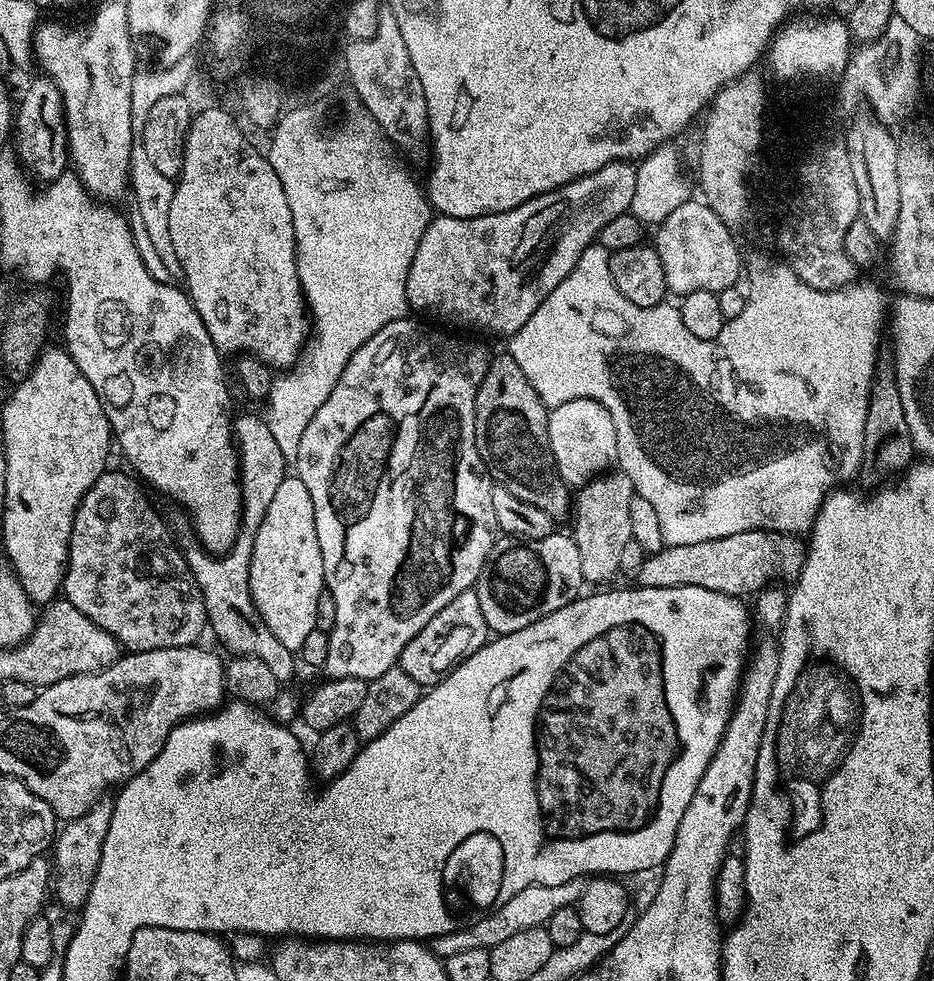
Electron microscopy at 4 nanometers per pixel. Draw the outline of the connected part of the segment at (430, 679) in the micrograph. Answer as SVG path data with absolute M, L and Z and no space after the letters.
M469 590L458 594L458 598L446 602L410 642L402 650L398 667L406 670L414 682L421 686L431 686L443 680L449 672L456 669L461 660L465 660L470 654L474 654L482 645L488 643L490 633L486 626L486 618L482 618L482 606L478 603L478 594L475 590Z

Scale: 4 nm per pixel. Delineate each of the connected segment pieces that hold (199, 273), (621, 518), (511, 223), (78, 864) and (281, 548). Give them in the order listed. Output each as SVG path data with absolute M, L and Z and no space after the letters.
M208 108L205 112L197 111L188 128L188 137L184 143L184 165L178 179L175 181L174 198L170 202L170 242L174 242L174 254L178 254L178 262L184 271L183 287L189 300L202 318L206 330L212 339L212 345L221 354L236 352L255 356L262 363L276 370L288 370L301 359L310 336L310 316L306 311L306 297L300 287L300 276L296 272L296 235L294 222L290 214L290 206L286 194L282 190L282 182L278 182L278 174L274 174L274 166L268 161L267 155L260 152L244 137L242 129L236 125L236 120L224 108Z
M608 470L591 477L581 488L584 489L574 496L576 525L570 529L570 535L578 546L578 554L582 554L585 581L604 580L612 571L617 571L622 546L633 539L630 526L630 498L634 495L632 480L625 472Z
M613 160L611 164L602 166L585 176L579 176L577 180L571 180L570 183L555 188L553 192L543 192L540 196L530 198L525 204L520 204L505 212L487 212L485 216L475 216L474 218L437 215L435 218L429 219L428 229L426 234L422 234L422 242L418 242L418 250L414 254L406 278L406 294L409 305L413 309L417 308L420 312L437 312L438 315L445 316L446 319L453 320L456 324L473 324L474 327L485 328L486 331L493 332L496 336L511 338L515 332L522 330L522 326L526 326L526 322L530 322L534 310L538 310L538 306L542 306L542 302L546 302L546 298L554 290L554 286L558 286L558 282L566 279L570 270L574 270L578 258L582 258L586 249L597 243L599 236L596 235L607 224L608 227L615 225L617 218L629 211L631 196L634 194L636 171L637 169L631 163Z
M101 802L88 809L86 814L82 814L76 820L67 821L59 829L58 835L54 840L54 852L56 848L56 860L54 859L54 896L57 896L62 903L68 908L83 909L85 902L88 900L88 891L92 885L92 879L96 877L98 862L102 858L102 846L106 838L106 830L110 826L112 817L112 804Z
M288 474L282 482L278 482L278 491L270 501L270 506L266 506L266 514L254 533L254 546L248 569L250 594L254 598L258 614L266 622L266 626L270 626L270 634L274 634L274 638L278 638L282 646L293 650L300 649L306 634L316 628L318 594L326 591L322 550L318 546L318 530L314 524L314 498L310 498L310 490L300 476Z

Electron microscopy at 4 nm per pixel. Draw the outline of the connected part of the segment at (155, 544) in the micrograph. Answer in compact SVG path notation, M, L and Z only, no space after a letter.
M105 470L80 500L68 539L63 599L86 614L90 622L102 626L102 630L109 632L129 653L159 648L191 648L196 644L198 634L202 634L202 626L208 622L200 587L184 560L183 551L172 545L167 526L144 497L145 489L129 476L124 472Z

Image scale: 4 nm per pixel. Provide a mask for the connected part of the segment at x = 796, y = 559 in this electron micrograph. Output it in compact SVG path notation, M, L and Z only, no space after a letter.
M753 530L706 542L690 542L690 546L670 544L660 552L645 555L640 568L634 573L635 583L642 588L698 586L727 596L744 598L747 592L756 594L771 585L775 576L787 582L795 581L806 555L805 541L800 539L796 534Z

